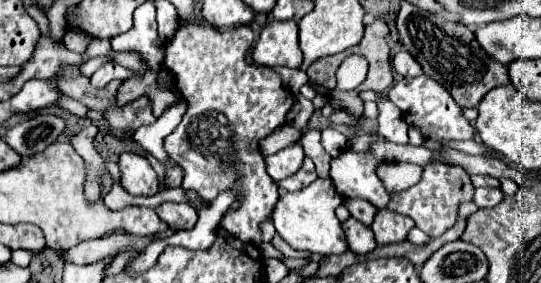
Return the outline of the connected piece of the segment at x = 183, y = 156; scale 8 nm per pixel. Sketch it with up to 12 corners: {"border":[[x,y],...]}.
{"border":[[179,19],[163,67],[187,99],[163,145],[183,189],[233,191],[259,247],[279,201],[261,139],[295,97],[243,61],[255,35]]}

